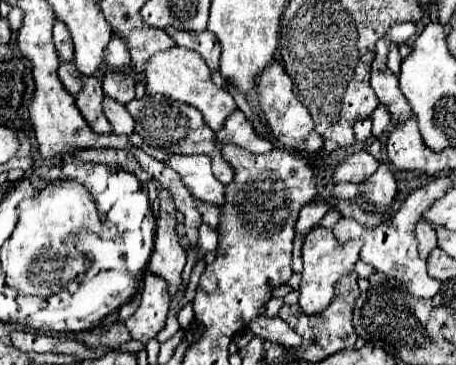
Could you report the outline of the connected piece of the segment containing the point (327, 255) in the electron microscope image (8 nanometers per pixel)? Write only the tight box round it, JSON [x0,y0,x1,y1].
[298,228,362,314]

